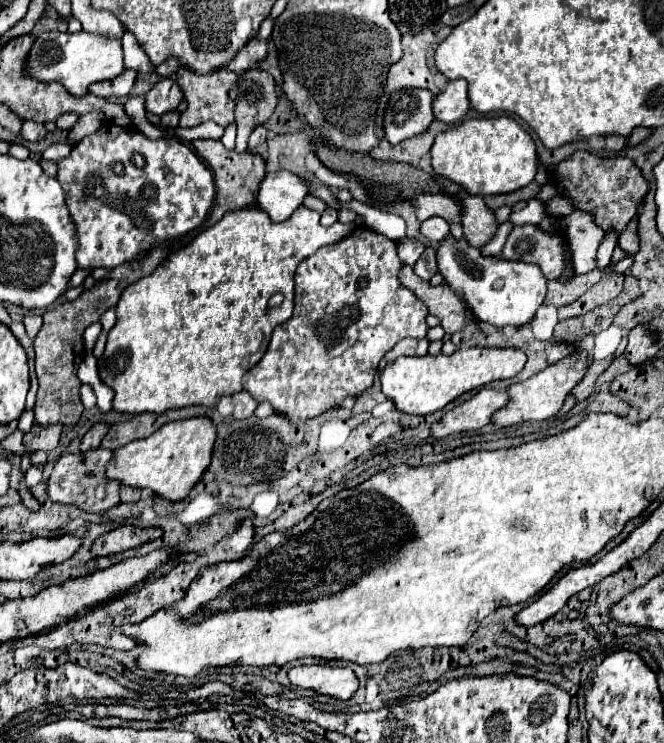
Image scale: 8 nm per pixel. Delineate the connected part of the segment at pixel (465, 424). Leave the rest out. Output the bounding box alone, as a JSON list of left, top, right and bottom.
[431,390,507,440]

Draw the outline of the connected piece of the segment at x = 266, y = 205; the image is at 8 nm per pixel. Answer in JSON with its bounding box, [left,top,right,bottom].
[259,170,307,222]

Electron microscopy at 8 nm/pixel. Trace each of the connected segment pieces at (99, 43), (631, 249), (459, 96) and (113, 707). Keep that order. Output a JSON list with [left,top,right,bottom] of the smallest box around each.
[[23,32,125,96],[619,218,639,254],[433,78,469,124],[95,704,153,720]]

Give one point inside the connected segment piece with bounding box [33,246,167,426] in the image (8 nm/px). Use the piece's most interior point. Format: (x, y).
(58, 347)

